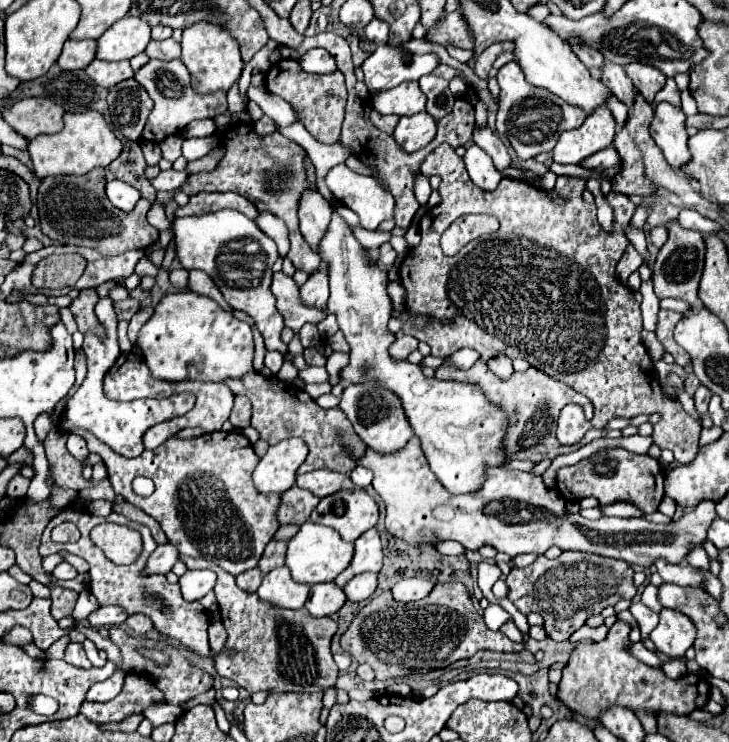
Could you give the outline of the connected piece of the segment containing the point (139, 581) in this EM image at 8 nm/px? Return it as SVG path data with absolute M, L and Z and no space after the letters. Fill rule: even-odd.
M68 509L68 511L62 511L62 513L60 513L60 515L58 515L58 517L54 517L54 519L52 519L52 525L48 525L48 527L46 527L46 529L44 529L44 535L42 535L42 545L40 545L40 555L42 555L42 557L46 557L46 556L50 555L50 553L58 553L58 551L68 551L68 553L72 553L72 555L78 555L78 557L82 557L82 559L86 559L86 561L88 561L88 565L90 565L90 575L92 575L92 583L90 583L90 593L92 593L92 595L94 595L94 597L96 597L96 599L98 599L98 601L100 601L100 603L102 603L102 605L120 605L120 607L122 607L122 609L124 609L124 611L126 611L126 613L128 613L128 615L134 615L134 613L144 613L144 615L148 615L148 617L150 617L150 619L152 619L152 621L154 621L154 627L156 627L156 629L158 629L158 631L160 631L160 633L162 633L162 635L166 635L166 637L170 637L170 639L176 639L176 641L180 641L180 643L182 643L182 645L184 645L184 647L188 647L188 649L190 649L190 651L192 651L192 653L198 653L198 655L200 655L200 657L210 657L210 659L212 659L212 657L214 657L214 653L212 653L212 651L210 651L210 645L208 645L208 623L210 623L210 619L208 619L208 611L206 611L206 609L204 609L204 607L202 607L202 605L200 605L200 603L198 603L198 601L194 601L194 603L186 603L186 601L184 601L184 599L182 599L182 595L180 595L180 587L178 587L178 585L172 585L172 583L168 583L168 579L166 579L166 577L164 577L164 575L150 575L150 577L142 577L142 575L140 575L140 571L142 571L142 569L144 569L144 565L146 565L146 559L148 559L148 557L150 557L150 553L152 553L152 551L154 551L154 549L156 549L156 541L154 541L154 539L152 539L152 535L150 535L150 531L148 531L148 529L146 529L146 527L144 527L144 525L140 525L140 523L134 523L134 521L130 521L130 519L126 519L126 517L124 517L124 515L118 515L118 513L110 513L110 515L108 515L108 517L106 517L106 519L104 519L104 517L96 517L96 515L90 515L90 513L86 513L86 511L70 511L70 509ZM64 521L70 521L70 523L74 523L74 525L76 525L76 527L78 527L78 531L80 531L80 533L82 533L82 537L80 537L80 539L78 539L78 541L76 541L76 543L54 543L54 541L52 541L52 537L50 537L50 533L52 533L52 529L54 529L54 527L56 527L56 525L60 525L60 523L64 523ZM102 521L112 521L112 523L120 523L120 525L126 525L126 527L132 527L132 529L136 529L136 531L138 531L138 533L140 533L140 535L142 535L142 541L144 541L144 547L142 547L142 553L140 553L140 557L138 557L138 559L136 559L136 561L134 561L134 563L132 563L132 565L114 565L114 563L112 563L112 561L110 561L110 559L108 559L108 557L106 557L106 555L104 555L104 553L102 553L102 549L100 549L100 547L96 547L96 545L94 545L94 543L92 543L92 539L90 539L90 531L92 531L92 527L96 527L96 525L98 525L98 523L102 523ZM52 525L54 525L54 527L52 527Z

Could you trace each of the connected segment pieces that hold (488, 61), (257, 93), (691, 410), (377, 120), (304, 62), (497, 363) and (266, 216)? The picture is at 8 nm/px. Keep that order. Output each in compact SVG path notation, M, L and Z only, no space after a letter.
M500 43L490 45L490 47L476 59L476 63L474 63L474 73L476 73L480 79L488 81L488 73L490 73L490 67L492 67L496 55L498 55L498 53L504 53L504 51L510 51L510 49L512 49L512 47L506 47L506 43L504 43L504 45L500 45Z
M250 85L246 89L246 97L250 101L254 101L268 117L272 117L278 127L286 127L286 125L298 121L296 111L282 97L270 93L266 87L254 87L254 85Z
M685 389L679 391L677 393L677 398L678 400L681 402L684 410L694 419L696 419L696 421L698 421L699 423L701 423L702 421L702 417L700 417L695 409L694 406L694 400L693 397L690 396Z
M372 111L372 113L370 113L370 121L381 131L388 133L388 135L392 135L396 123L398 123L398 115L380 115L378 111Z
M310 49L300 57L300 65L304 71L308 73L318 73L318 75L326 75L326 73L334 73L336 61L334 57L326 51L326 49Z
M498 355L498 357L488 359L488 367L490 367L490 371L494 371L494 373L496 373L498 377L502 377L502 379L508 379L510 373L514 371L514 369L512 369L512 361L510 361L510 357L506 357L506 355Z
M260 211L258 217L254 219L254 223L256 223L258 229L262 229L270 239L276 241L280 257L286 257L286 253L288 253L288 249L290 249L290 241L288 241L288 227L284 225L284 221L280 221L280 219L278 219L276 215L272 215L272 213Z

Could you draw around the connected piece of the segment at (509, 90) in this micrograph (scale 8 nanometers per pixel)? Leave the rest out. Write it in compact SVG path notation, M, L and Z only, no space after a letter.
M510 61L504 67L500 67L496 79L500 85L500 107L496 117L496 129L510 141L510 145L514 147L516 155L522 161L532 159L538 153L552 151L562 131L580 127L586 119L586 113L582 109L576 109L574 105L560 101L560 97L548 93L546 89L530 85L524 79L524 73L516 61Z

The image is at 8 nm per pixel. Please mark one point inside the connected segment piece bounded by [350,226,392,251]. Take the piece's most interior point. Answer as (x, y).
(371, 240)

